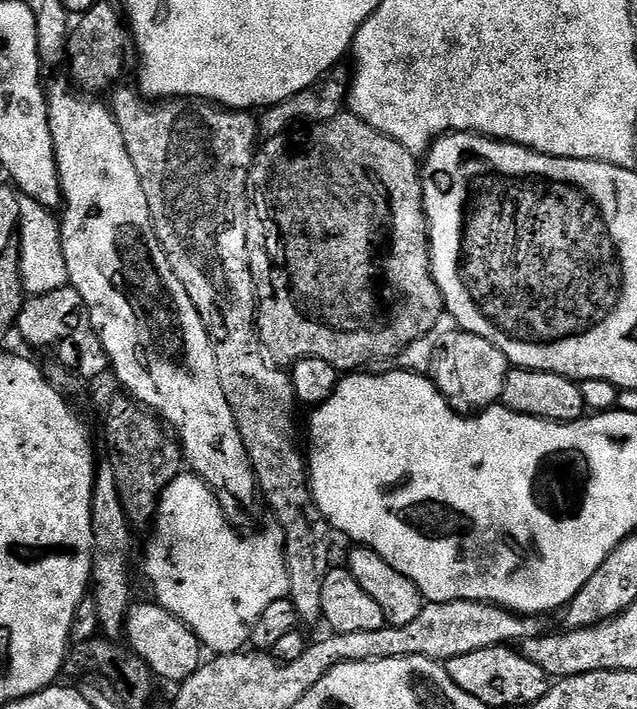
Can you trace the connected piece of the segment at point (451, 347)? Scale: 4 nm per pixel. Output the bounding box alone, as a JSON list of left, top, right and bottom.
[429,330,510,415]

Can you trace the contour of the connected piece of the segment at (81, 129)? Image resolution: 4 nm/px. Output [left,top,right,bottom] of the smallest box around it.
[46,84,262,530]

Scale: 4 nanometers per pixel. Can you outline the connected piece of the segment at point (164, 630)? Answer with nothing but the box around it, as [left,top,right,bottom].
[124,600,204,684]

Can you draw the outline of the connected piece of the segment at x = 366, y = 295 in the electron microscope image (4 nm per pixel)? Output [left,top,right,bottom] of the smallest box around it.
[248,110,446,374]

